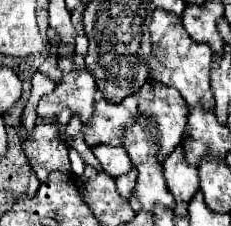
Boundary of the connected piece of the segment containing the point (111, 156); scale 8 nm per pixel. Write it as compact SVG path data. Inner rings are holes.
M95 145L93 147L95 157L99 159L101 167L111 175L119 177L121 173L127 173L131 169L131 161L125 153L123 147L113 147L113 145Z

